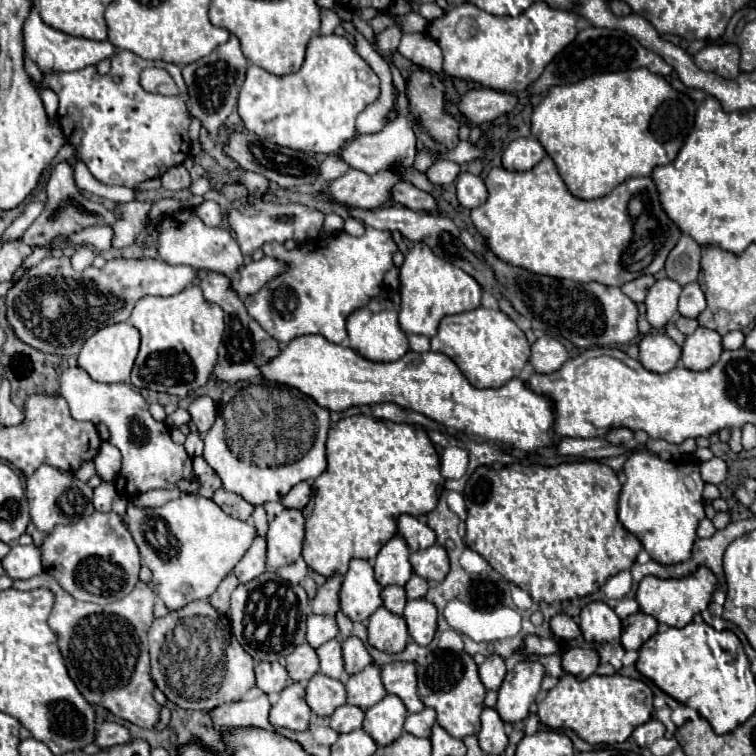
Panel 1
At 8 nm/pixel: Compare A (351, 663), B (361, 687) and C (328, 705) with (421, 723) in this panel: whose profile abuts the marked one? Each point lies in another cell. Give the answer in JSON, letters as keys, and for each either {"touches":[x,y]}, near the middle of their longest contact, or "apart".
{"A":"apart","B":"apart","C":"apart"}

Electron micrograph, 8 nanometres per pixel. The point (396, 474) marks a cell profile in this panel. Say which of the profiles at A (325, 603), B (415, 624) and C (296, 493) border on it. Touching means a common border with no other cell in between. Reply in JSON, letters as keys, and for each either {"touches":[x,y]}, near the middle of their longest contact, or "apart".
{"A":{"touches":[334,575]},"B":"apart","C":{"touches":[293,508]}}

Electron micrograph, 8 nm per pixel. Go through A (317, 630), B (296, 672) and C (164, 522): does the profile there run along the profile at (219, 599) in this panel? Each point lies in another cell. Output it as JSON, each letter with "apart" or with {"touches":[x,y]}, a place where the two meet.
{"A":"apart","B":"apart","C":{"touches":[219,584]}}

